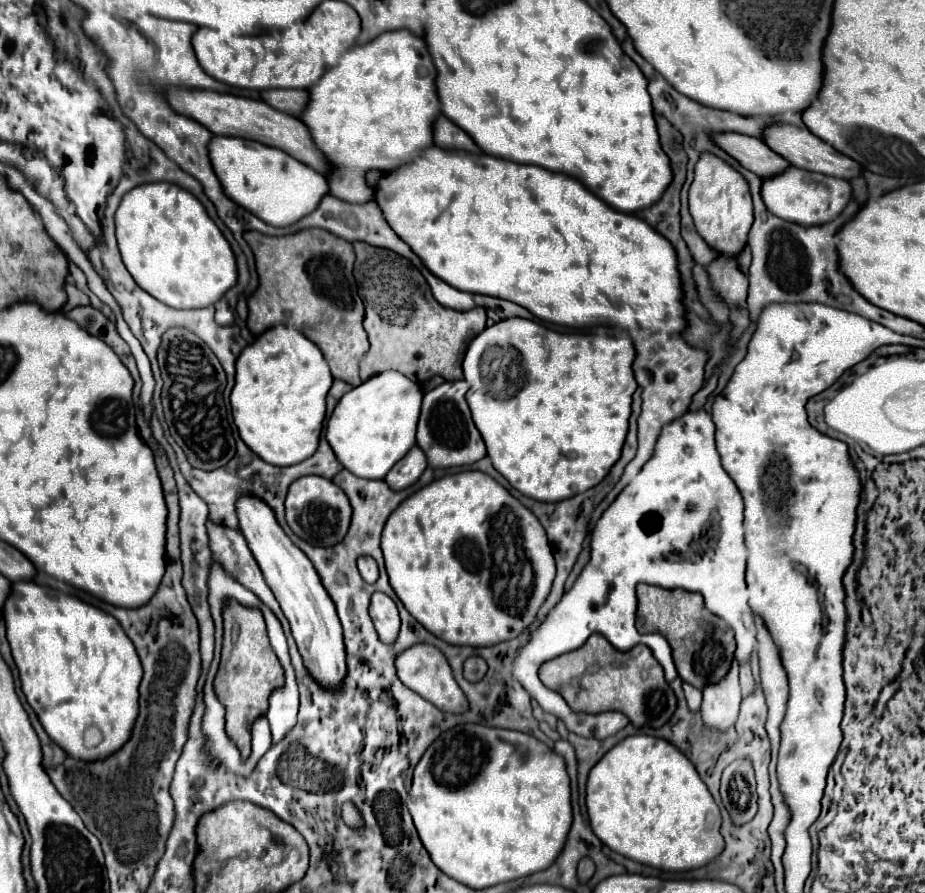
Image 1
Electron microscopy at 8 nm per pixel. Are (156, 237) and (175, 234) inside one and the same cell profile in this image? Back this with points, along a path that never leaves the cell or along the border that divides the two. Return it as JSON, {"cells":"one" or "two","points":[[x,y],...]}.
{"cells":"one","points":[[166,241]]}

